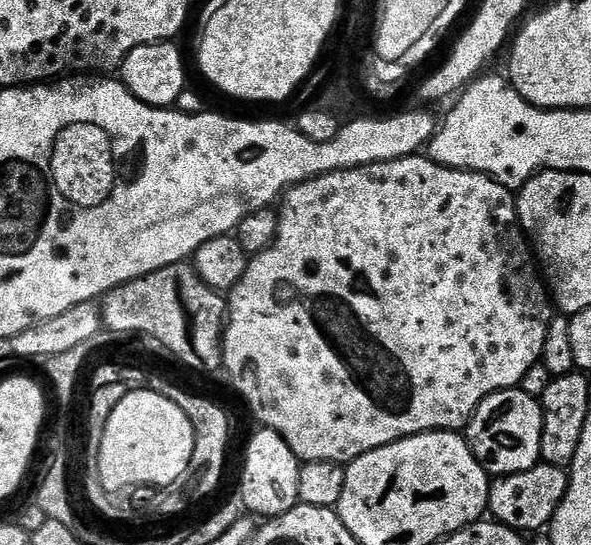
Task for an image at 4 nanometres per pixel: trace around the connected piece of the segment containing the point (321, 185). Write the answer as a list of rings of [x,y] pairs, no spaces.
[[[412,155],[393,159],[391,161],[378,161],[372,165],[362,165],[356,169],[338,169],[332,173],[326,173],[320,177],[314,177],[308,181],[302,181],[300,185],[293,185],[281,198],[281,206],[278,210],[279,230],[275,241],[265,250],[254,254],[248,260],[245,275],[241,275],[241,283],[233,287],[227,301],[227,320],[225,322],[224,348],[222,368],[227,369],[227,377],[231,385],[251,404],[251,413],[259,420],[260,426],[277,431],[289,443],[300,462],[305,461],[332,461],[341,466],[357,460],[361,455],[373,451],[377,447],[385,447],[394,441],[400,441],[406,437],[412,437],[418,433],[434,433],[436,431],[459,431],[464,428],[479,410],[479,404],[489,395],[499,392],[501,389],[514,389],[522,382],[525,371],[529,367],[540,364],[545,347],[545,335],[549,335],[549,327],[553,320],[553,298],[541,276],[540,266],[537,264],[536,254],[529,244],[529,238],[523,232],[523,226],[519,224],[519,212],[515,206],[516,194],[506,189],[501,183],[497,183],[489,175],[474,173],[464,169],[450,169],[444,165],[438,165],[426,155]]]

